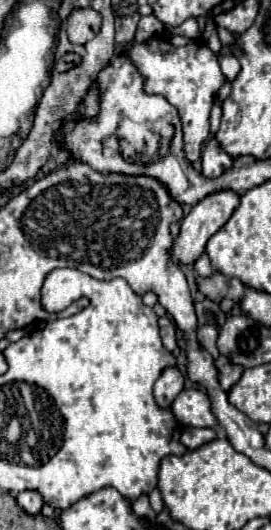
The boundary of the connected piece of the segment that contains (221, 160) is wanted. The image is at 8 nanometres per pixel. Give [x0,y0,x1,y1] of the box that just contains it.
[201,136,233,178]

